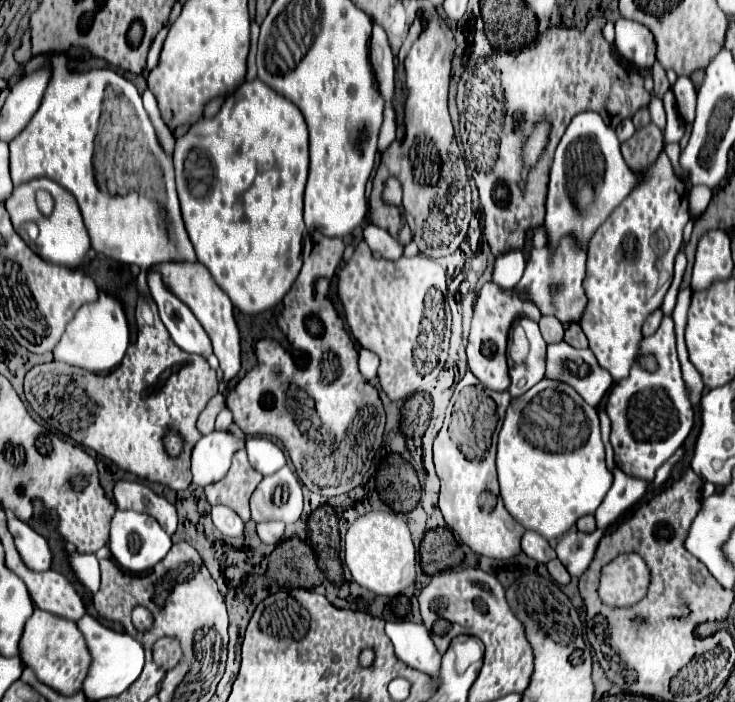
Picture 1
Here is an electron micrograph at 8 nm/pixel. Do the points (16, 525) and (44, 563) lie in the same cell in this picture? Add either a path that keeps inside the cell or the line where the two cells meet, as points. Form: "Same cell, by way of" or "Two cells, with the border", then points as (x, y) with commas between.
Same cell, by way of (30, 545), (42, 564)

